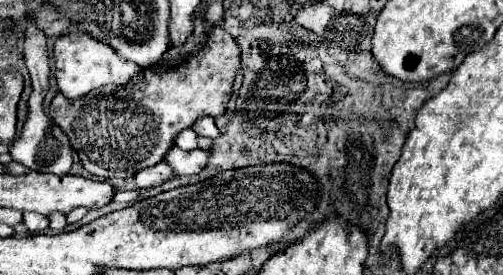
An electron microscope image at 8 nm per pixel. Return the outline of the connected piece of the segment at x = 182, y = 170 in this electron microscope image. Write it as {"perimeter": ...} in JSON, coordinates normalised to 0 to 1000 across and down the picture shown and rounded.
{"perimeter":[[[344,531],[336,545],[336,560],[328,567],[328,582],[336,589],[336,604],[344,604],[348,640],[384,640],[384,633],[396,633],[412,604],[416,560],[419,560],[419,545],[388,538],[380,553],[368,553],[368,545]]]}

